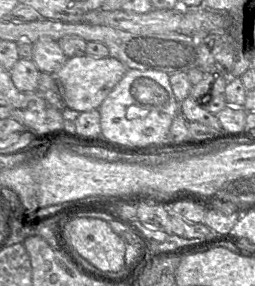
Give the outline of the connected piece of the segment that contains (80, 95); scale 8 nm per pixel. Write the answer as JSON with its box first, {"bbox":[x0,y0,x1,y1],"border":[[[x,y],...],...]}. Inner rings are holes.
{"bbox":[51,54,127,112],"border":[[[85,54],[67,58],[62,67],[56,73],[51,74],[56,74],[63,87],[63,98],[66,107],[78,112],[86,112],[100,107],[127,70],[127,67],[121,61],[111,56],[95,58]]]}

